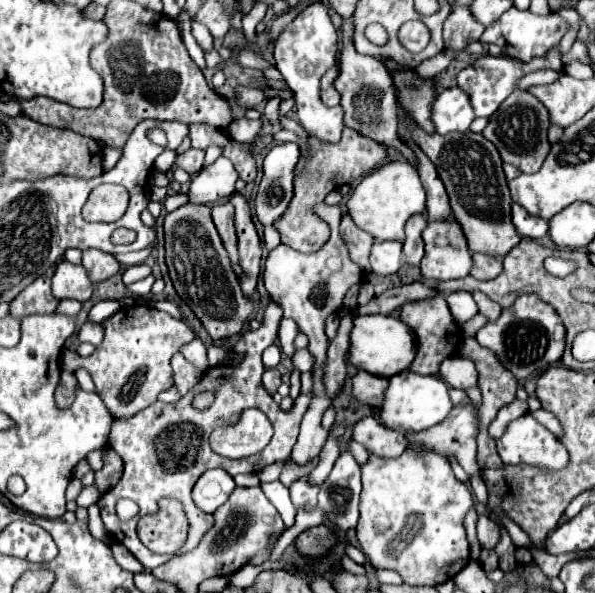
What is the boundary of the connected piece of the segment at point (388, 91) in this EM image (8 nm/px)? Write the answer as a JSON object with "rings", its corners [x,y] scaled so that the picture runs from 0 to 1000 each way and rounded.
{"rings":[[[576,32],[573,42],[573,83],[570,83],[570,130],[563,137],[566,153],[573,157],[573,180],[580,184],[580,211],[617,228],[620,234],[640,238],[650,248],[664,248],[674,255],[674,261],[694,280],[701,272],[691,248],[671,238],[667,231],[667,160],[664,160],[664,140],[657,140],[657,123],[650,113],[620,93],[607,93],[597,86],[593,76],[593,39],[587,32]]]}

